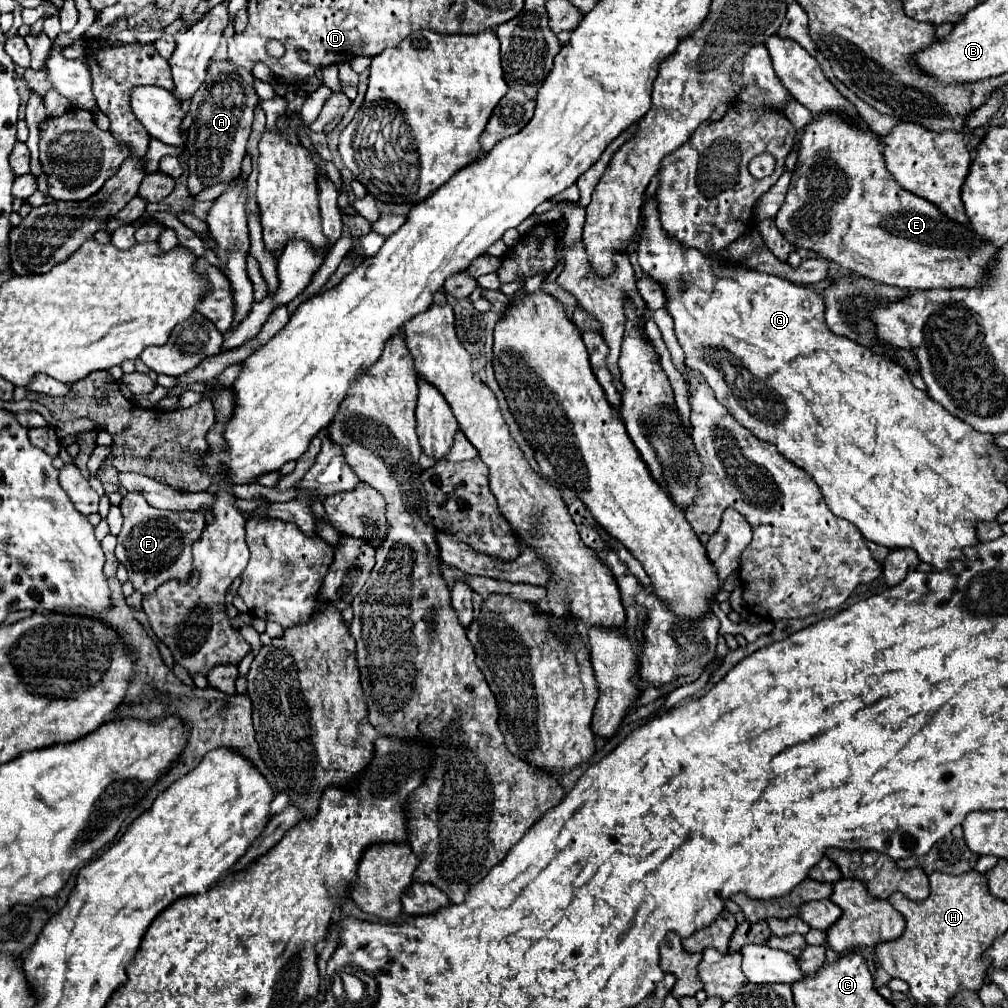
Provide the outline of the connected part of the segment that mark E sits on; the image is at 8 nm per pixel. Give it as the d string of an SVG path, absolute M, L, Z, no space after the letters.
M827 112L813 116L813 122L805 126L789 192L775 216L775 224L783 230L783 236L799 248L823 254L857 276L903 290L983 286L987 276L985 268L995 260L999 248L987 238L981 238L973 228L947 218L929 200L903 190L885 168L883 142L879 136L875 136L865 122L857 126L845 116L843 112Z

